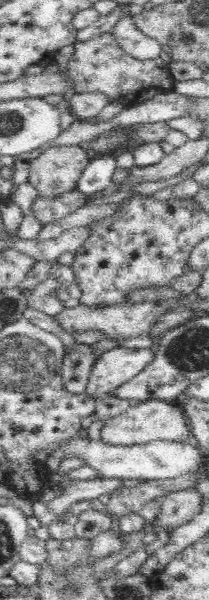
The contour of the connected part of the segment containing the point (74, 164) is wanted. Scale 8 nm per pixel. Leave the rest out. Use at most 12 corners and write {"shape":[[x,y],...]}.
{"shape":[[50,144],[31,160],[38,195],[76,188],[90,161],[81,146]]}

